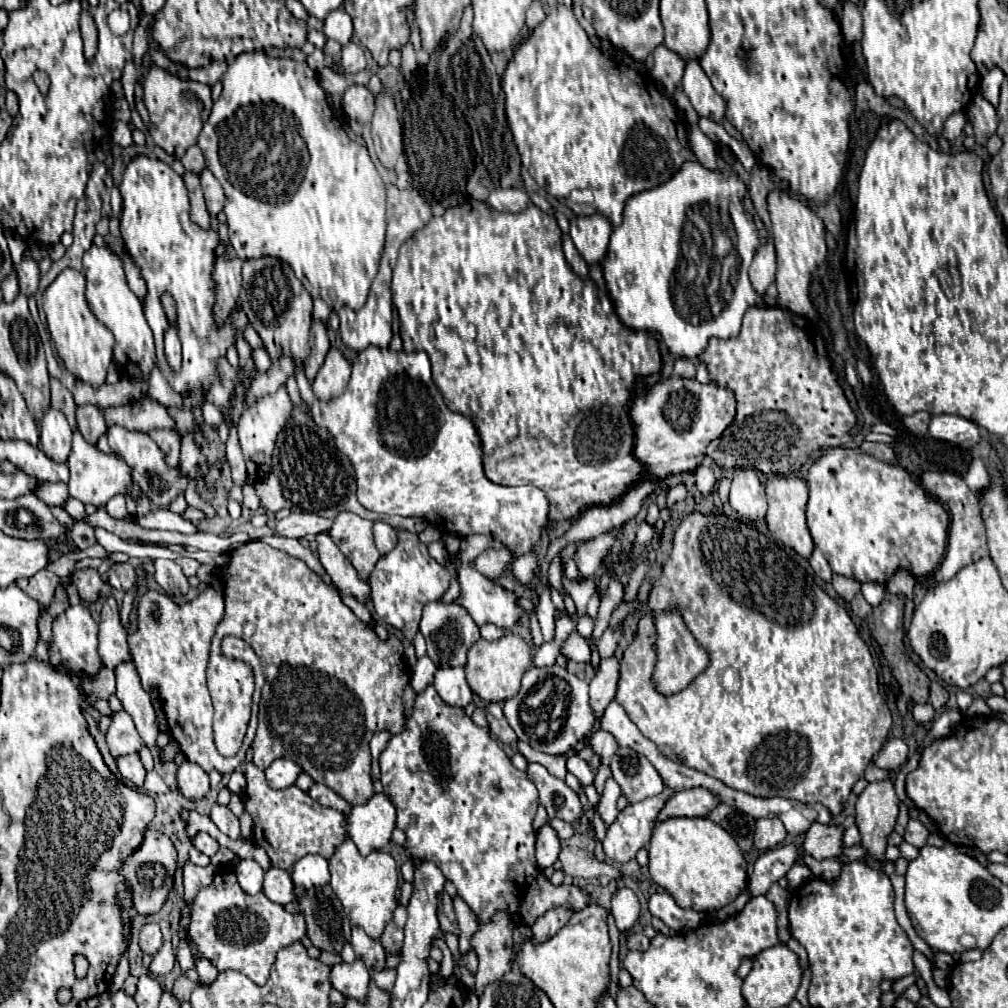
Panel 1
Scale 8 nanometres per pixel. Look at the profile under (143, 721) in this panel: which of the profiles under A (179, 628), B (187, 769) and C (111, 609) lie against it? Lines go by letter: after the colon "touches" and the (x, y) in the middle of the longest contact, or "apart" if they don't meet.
A: touches (140, 678)
B: apart
C: touches (120, 662)

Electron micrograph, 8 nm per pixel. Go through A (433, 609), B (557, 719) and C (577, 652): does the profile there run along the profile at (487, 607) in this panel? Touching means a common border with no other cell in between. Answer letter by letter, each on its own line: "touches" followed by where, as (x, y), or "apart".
A: touches (468, 613)
B: apart
C: apart

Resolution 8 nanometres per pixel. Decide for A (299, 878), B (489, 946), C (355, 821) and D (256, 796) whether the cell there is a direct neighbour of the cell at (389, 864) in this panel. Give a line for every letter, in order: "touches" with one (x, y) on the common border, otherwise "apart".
A: touches (329, 872)
B: apart
C: touches (358, 850)
D: touches (335, 849)

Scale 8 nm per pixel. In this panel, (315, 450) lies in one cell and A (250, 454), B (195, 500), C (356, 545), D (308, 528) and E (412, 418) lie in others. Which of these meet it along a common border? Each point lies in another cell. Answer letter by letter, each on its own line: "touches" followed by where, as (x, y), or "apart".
A: touches (278, 434)
B: apart
C: touches (354, 513)
D: touches (312, 513)
E: touches (354, 475)

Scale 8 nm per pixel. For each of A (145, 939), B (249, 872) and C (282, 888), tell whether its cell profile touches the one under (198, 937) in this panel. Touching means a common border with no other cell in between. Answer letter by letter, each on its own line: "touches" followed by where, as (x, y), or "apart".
A: apart
B: touches (240, 886)
C: touches (270, 899)

